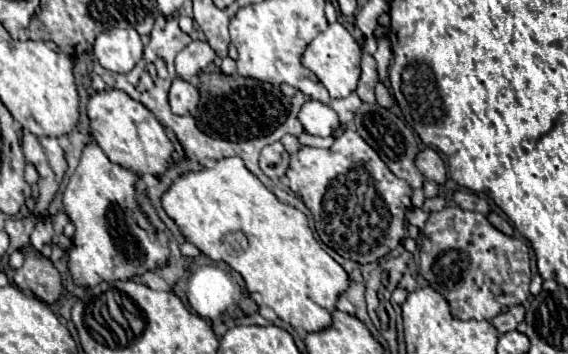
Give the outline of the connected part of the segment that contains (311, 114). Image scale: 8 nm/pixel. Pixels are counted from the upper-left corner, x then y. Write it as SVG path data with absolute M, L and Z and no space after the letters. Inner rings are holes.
M310 100L302 106L300 110L300 122L304 126L304 130L312 136L334 136L334 132L340 128L340 122L338 122L338 114L322 104L322 102L316 102L316 100Z

